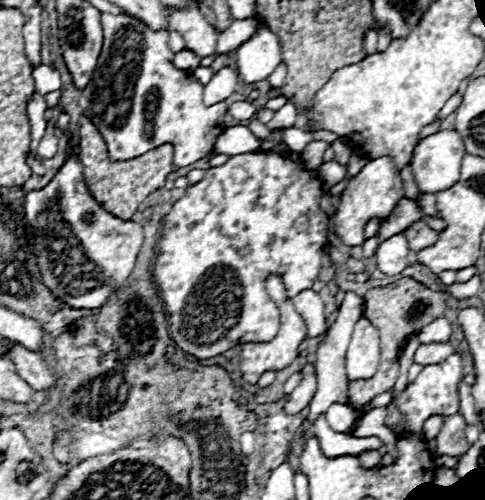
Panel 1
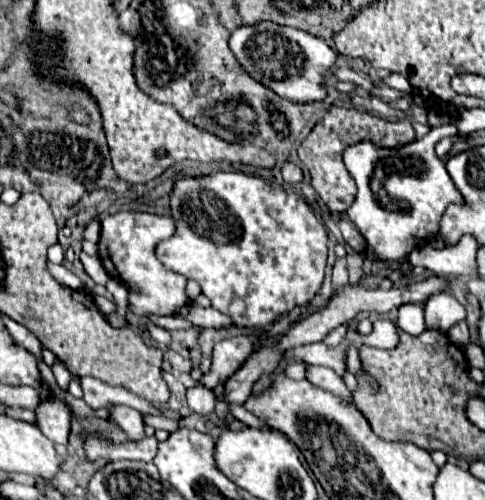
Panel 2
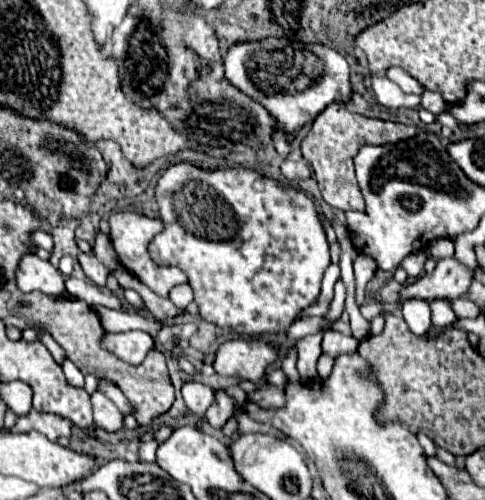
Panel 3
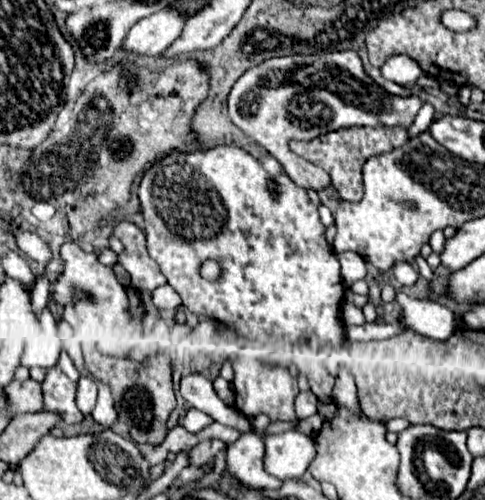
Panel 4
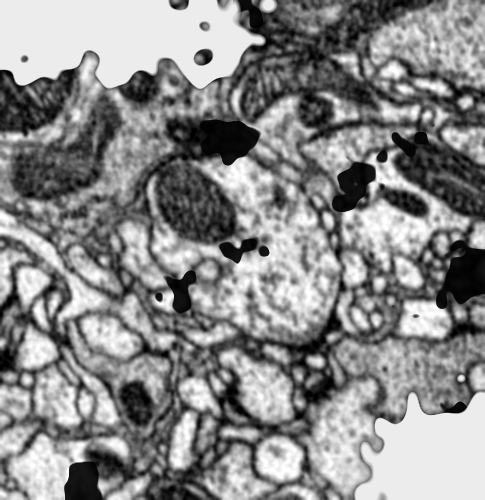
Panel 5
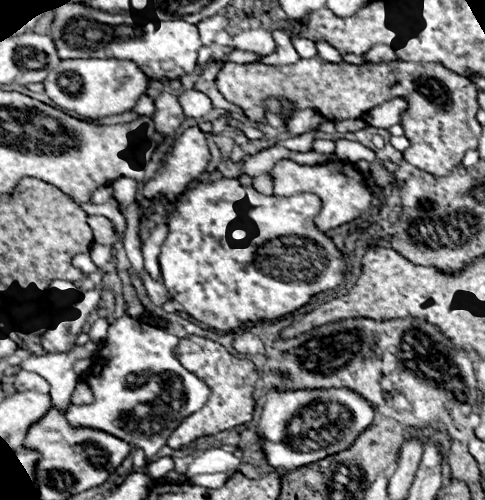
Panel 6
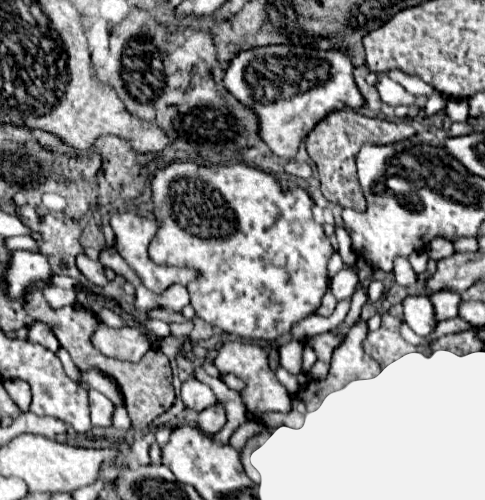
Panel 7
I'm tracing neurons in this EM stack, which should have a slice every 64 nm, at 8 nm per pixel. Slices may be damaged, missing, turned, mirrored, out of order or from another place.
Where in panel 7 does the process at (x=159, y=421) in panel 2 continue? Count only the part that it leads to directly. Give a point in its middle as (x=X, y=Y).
(x=97, y=382)

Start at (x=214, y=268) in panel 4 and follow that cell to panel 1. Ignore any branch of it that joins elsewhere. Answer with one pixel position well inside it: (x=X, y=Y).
(x=257, y=358)

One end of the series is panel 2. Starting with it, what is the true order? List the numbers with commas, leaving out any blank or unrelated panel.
2, 6, 3, 7, 1, 5, 4

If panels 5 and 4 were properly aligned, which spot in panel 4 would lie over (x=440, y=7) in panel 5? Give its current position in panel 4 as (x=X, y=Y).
(x=436, y=7)

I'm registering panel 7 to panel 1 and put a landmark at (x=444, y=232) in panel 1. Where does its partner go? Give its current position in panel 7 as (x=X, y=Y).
(x=206, y=449)

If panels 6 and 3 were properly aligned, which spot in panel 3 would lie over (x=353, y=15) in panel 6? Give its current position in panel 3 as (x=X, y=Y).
(x=18, y=380)

